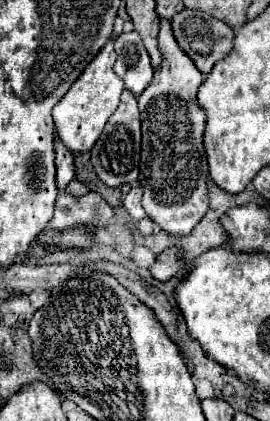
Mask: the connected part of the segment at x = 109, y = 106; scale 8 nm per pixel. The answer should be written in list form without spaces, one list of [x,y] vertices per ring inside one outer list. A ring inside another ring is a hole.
[[[108,41],[104,49],[96,55],[96,61],[84,69],[84,73],[78,77],[78,81],[72,85],[72,89],[60,99],[60,103],[54,107],[54,133],[56,137],[70,149],[70,151],[90,151],[92,145],[98,141],[100,133],[104,131],[104,125],[108,117],[116,111],[116,105],[120,101],[120,93],[124,89],[122,79],[114,73],[114,43]]]

